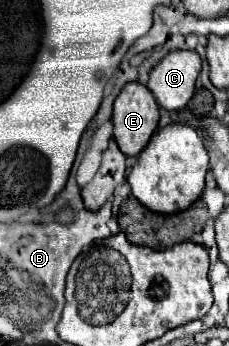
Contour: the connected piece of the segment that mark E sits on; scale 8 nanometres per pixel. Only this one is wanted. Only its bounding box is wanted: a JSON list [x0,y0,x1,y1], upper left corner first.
[113,82,159,156]

